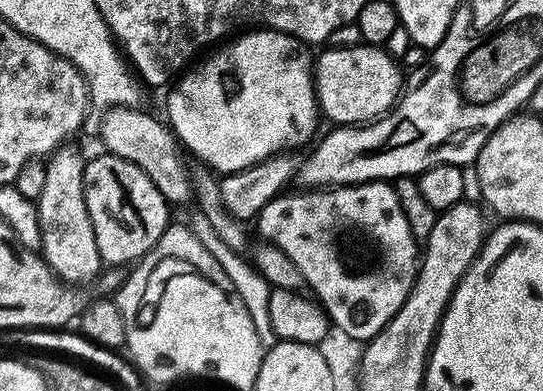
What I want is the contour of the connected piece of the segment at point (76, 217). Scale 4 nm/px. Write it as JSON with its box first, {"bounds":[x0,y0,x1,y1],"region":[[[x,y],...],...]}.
{"bounds":[36,147,103,285],"region":[[[61,147],[50,154],[46,162],[46,175],[44,190],[36,201],[38,211],[38,225],[40,236],[40,252],[47,265],[60,278],[70,285],[91,284],[102,272],[103,264],[100,259],[100,252],[97,251],[96,237],[93,235],[93,225],[89,222],[88,208],[84,201],[84,158],[80,158],[71,147]]]}

